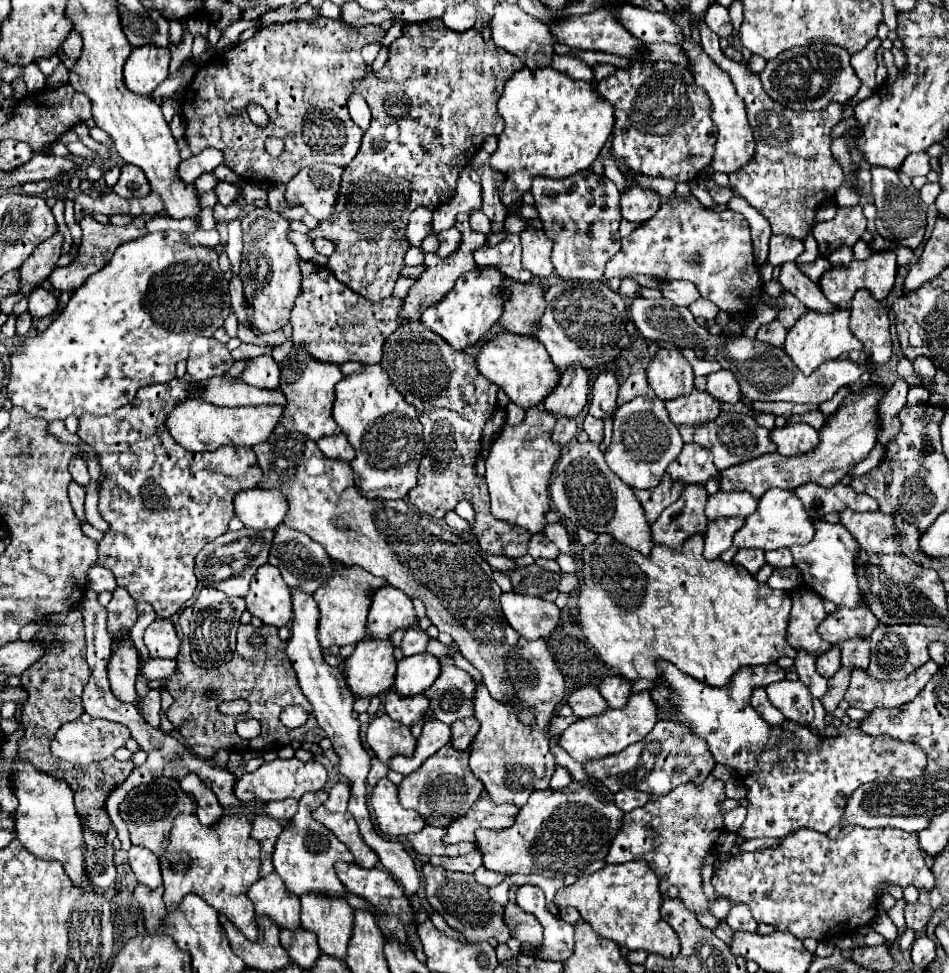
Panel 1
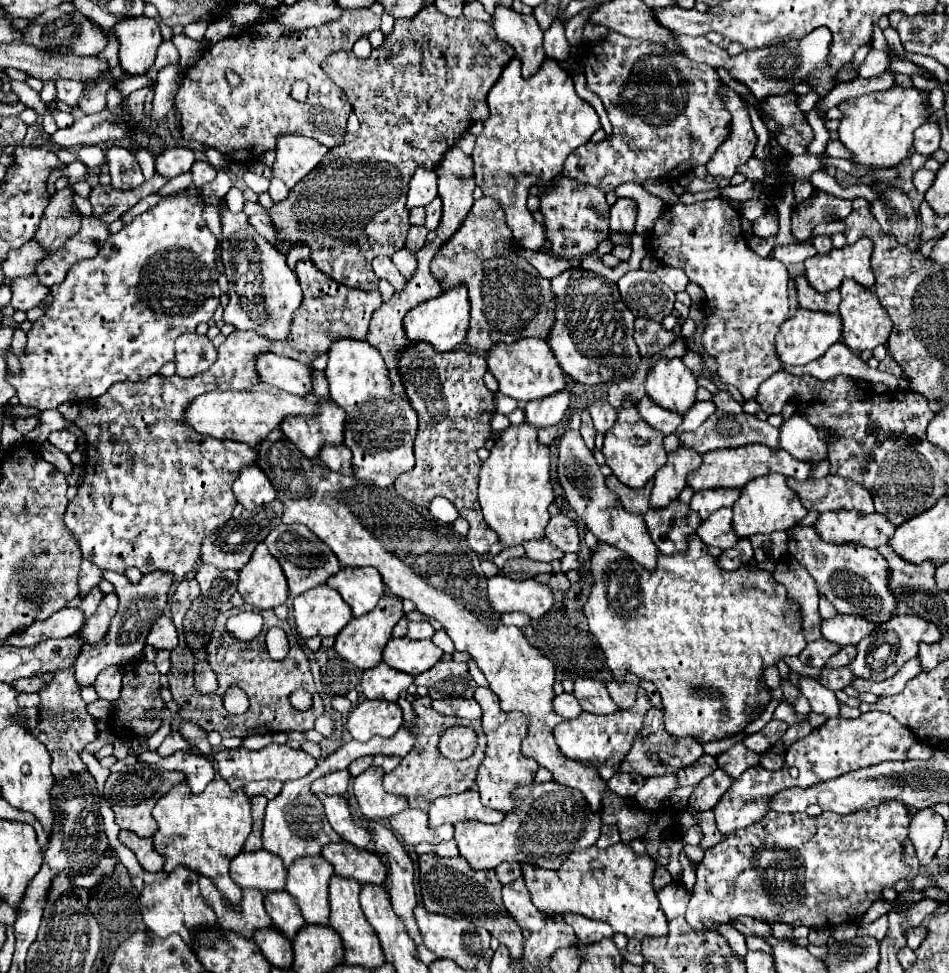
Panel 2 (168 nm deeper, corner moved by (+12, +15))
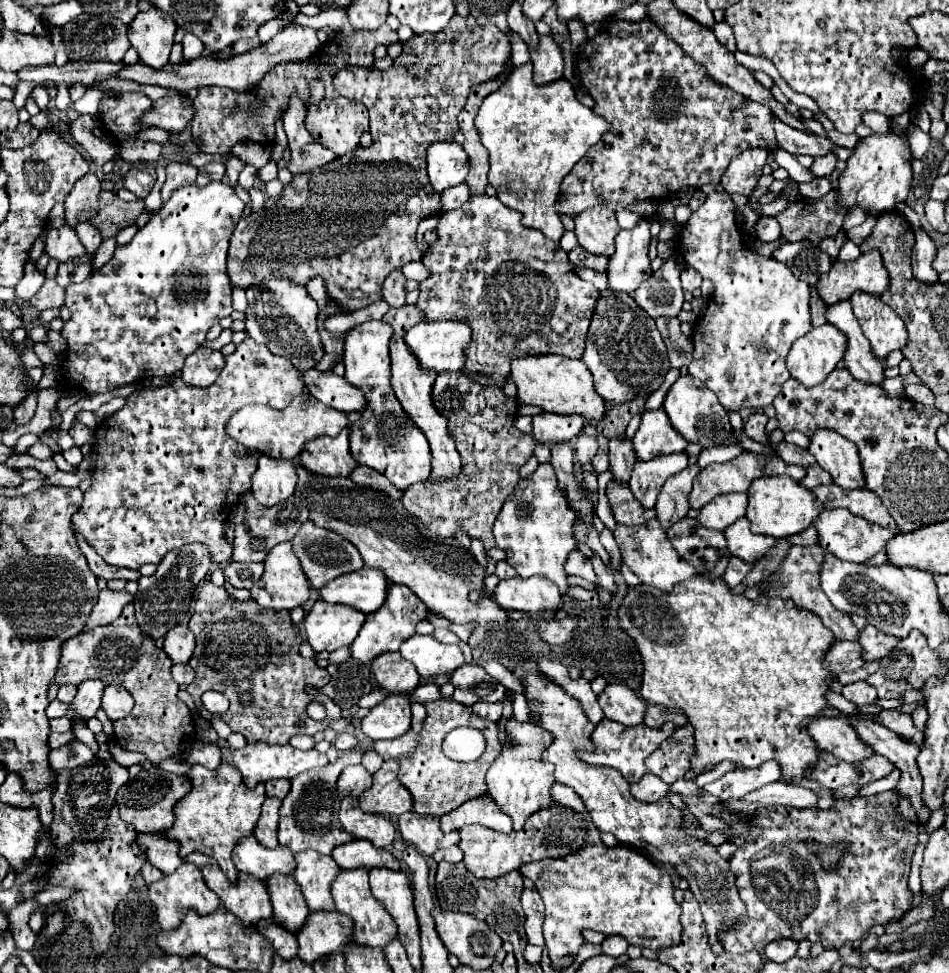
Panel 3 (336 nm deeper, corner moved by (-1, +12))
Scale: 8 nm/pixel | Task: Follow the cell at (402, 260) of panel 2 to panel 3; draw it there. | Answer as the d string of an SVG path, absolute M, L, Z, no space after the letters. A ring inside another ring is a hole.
M418 261L418 263L408 263L408 265L404 265L402 269L402 275L406 277L406 279L414 279L414 281L420 281L420 279L426 279L426 275L428 275L428 269Z

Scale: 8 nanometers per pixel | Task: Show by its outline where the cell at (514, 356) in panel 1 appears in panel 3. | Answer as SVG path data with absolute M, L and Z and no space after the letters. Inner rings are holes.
M530 355L528 359L512 361L512 381L518 387L518 401L538 405L544 411L558 415L580 415L588 421L604 421L608 407L596 393L594 379L580 359L568 359L562 355Z

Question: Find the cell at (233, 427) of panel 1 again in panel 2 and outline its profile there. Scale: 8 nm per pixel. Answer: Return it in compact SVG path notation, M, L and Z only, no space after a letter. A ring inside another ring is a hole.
M265 382L255 384L253 388L239 392L239 390L213 390L197 396L185 410L185 424L197 430L203 436L213 436L221 440L237 440L249 446L257 446L265 436L279 426L283 416L311 416L317 410L313 402L307 398L289 394L285 390L273 388Z

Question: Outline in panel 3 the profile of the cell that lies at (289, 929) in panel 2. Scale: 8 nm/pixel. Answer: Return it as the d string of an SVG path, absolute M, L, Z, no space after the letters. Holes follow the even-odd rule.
M272 875L266 881L266 887L272 901L276 923L296 933L310 913L300 887L296 887L292 875Z

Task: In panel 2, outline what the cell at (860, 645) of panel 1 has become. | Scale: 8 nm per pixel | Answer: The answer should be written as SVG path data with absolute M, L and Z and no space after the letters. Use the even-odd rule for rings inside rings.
M847 644L847 646L841 646L841 650L835 656L831 656L825 666L827 668L841 668L841 666L847 666L853 658L855 658L855 646Z

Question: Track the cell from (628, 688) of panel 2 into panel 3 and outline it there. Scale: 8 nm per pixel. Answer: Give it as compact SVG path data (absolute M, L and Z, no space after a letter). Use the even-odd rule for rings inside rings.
M648 703L648 715L646 715L646 725L652 729L660 729L664 723L672 721L676 727L682 727L688 723L688 719L684 719L684 715L668 711L666 707L656 707Z

